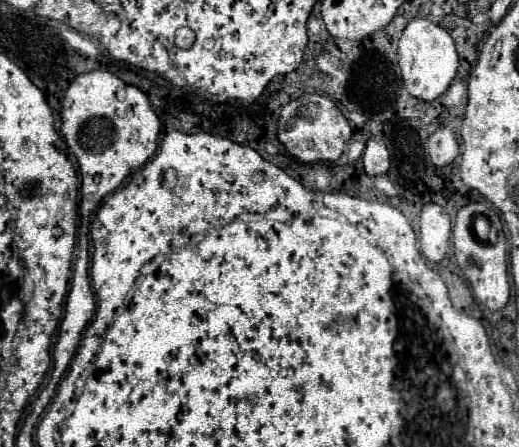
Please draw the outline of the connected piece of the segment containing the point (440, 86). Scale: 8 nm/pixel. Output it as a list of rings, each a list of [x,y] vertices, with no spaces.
[[[414,18],[406,24],[398,40],[398,66],[404,88],[412,96],[422,100],[436,100],[438,96],[444,94],[444,90],[450,86],[450,82],[456,76],[458,54],[450,34],[444,28],[432,24],[426,18]]]

